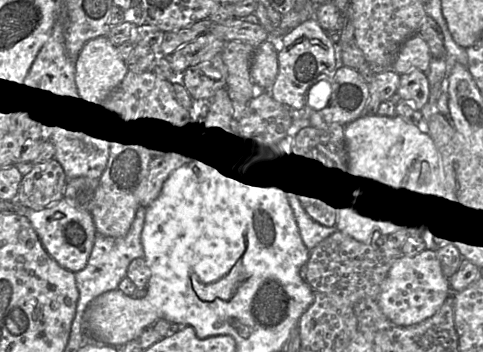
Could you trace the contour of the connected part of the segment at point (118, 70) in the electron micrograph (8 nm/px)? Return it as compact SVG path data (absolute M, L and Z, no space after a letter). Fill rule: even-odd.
M107 36L89 40L75 59L76 83L82 95L99 106L125 78L129 69Z

